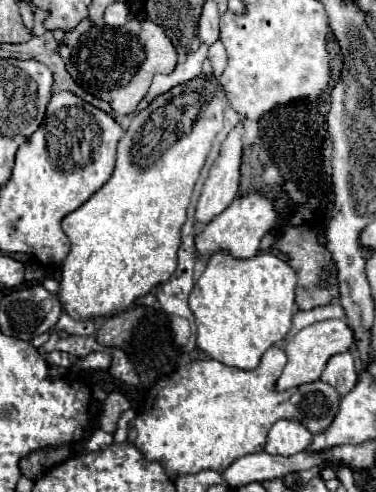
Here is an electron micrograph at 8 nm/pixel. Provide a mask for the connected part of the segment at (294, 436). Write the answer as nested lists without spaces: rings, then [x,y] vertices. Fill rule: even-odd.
[[[279,420],[273,424],[267,436],[265,452],[279,454],[279,456],[293,456],[297,452],[307,450],[311,444],[313,434],[299,422],[299,420]]]

